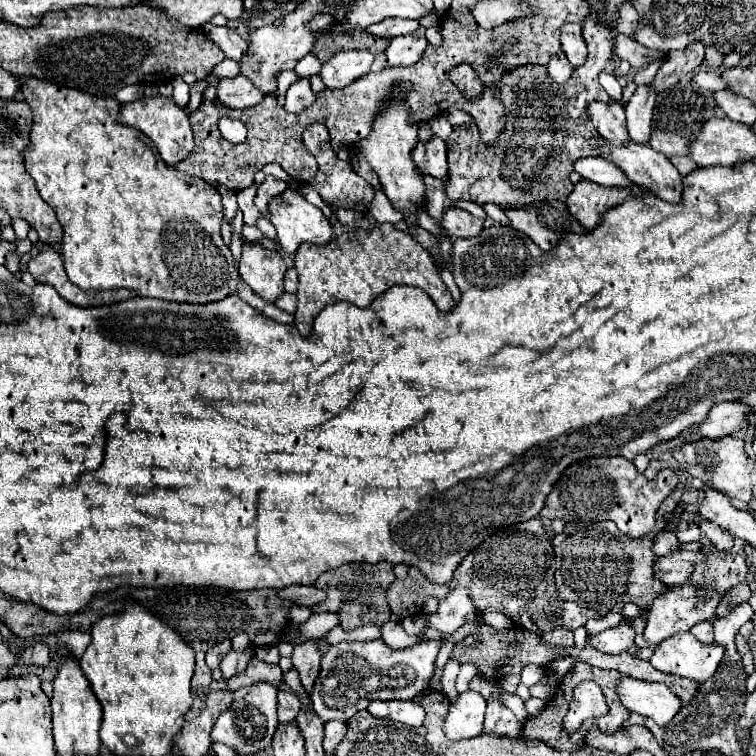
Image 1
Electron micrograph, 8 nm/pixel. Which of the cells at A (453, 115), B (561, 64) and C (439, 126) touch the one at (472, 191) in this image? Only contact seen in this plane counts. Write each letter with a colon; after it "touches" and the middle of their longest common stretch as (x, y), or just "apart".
A: touches (463, 123)
B: touches (557, 81)
C: touches (450, 134)

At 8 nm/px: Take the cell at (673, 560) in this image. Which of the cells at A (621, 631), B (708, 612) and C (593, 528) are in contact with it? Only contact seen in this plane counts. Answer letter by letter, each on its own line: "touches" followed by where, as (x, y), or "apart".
A: apart
B: touches (691, 572)
C: touches (655, 576)

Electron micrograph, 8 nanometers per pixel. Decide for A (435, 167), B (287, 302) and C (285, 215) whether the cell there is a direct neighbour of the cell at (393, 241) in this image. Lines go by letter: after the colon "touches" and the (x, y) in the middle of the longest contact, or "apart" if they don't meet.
A: apart
B: touches (297, 303)
C: touches (312, 243)

